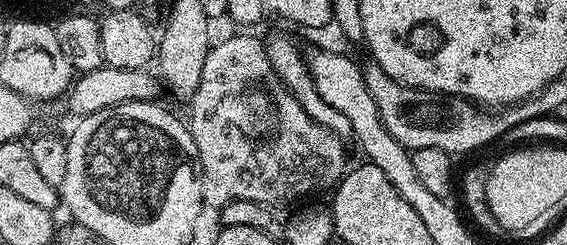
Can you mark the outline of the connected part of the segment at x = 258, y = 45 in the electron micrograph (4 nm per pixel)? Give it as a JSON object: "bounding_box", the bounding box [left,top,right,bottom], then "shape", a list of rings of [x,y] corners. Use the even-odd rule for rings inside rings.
{"bounding_box":[188,37,347,211],"shape":[[[226,37],[219,45],[211,44],[208,59],[204,59],[202,81],[188,105],[188,128],[198,152],[196,164],[202,179],[202,199],[214,211],[233,201],[251,201],[267,207],[286,205],[309,193],[337,186],[347,168],[343,138],[304,115],[304,109],[282,86],[276,71],[272,71],[263,42],[254,37]]]}

